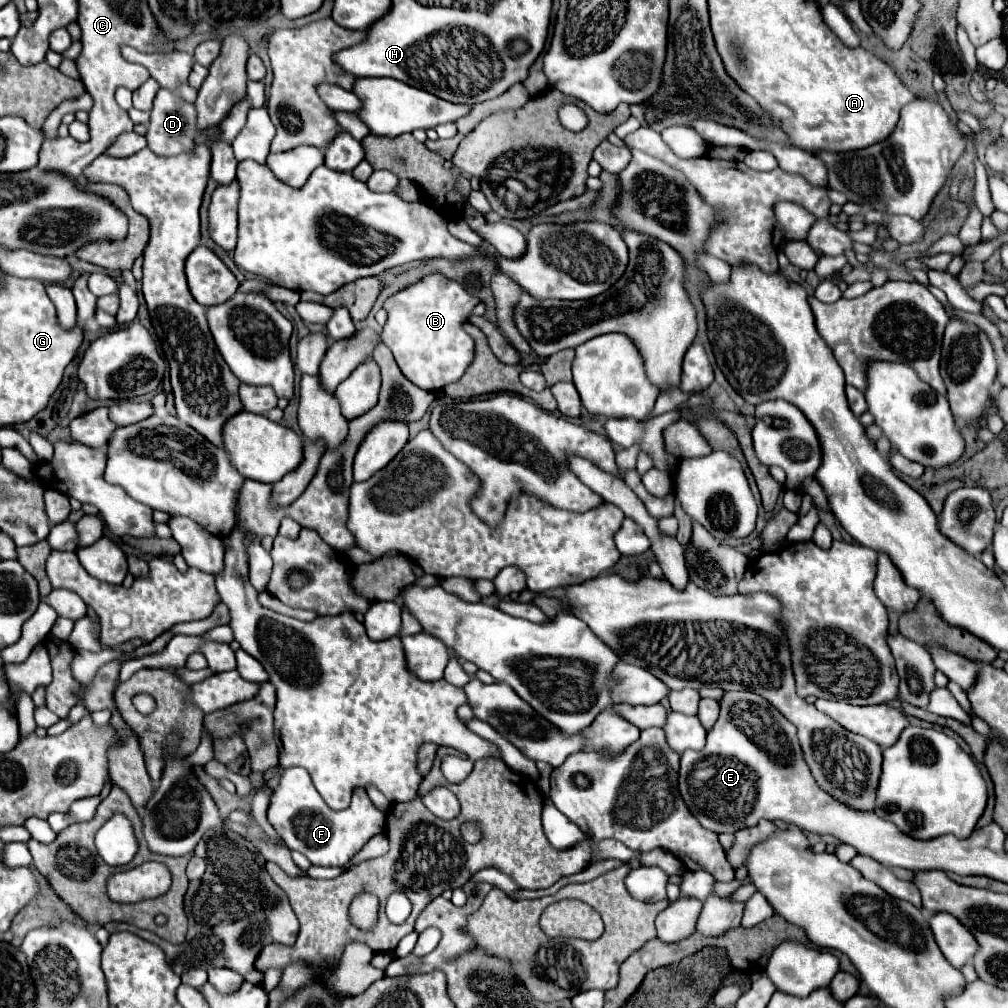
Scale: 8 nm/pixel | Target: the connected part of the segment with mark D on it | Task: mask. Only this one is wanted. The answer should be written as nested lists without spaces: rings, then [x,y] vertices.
[[[161,88],[155,96],[147,130],[149,150],[157,156],[177,156],[193,148],[195,110],[181,96]]]

